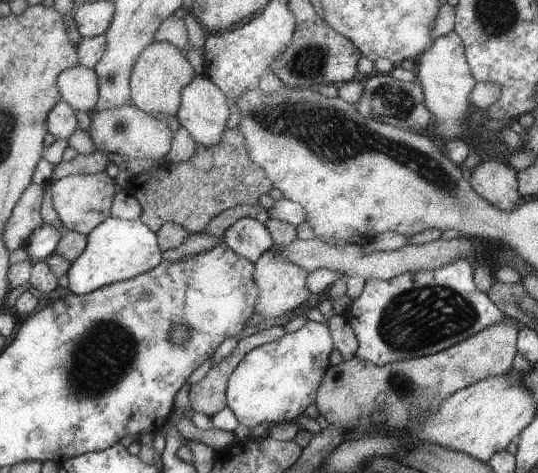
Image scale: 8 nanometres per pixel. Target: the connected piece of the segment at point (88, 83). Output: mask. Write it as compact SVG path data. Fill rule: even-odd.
M81 64L66 69L58 77L58 88L62 101L68 103L75 111L91 113L99 99L98 75L94 69Z

